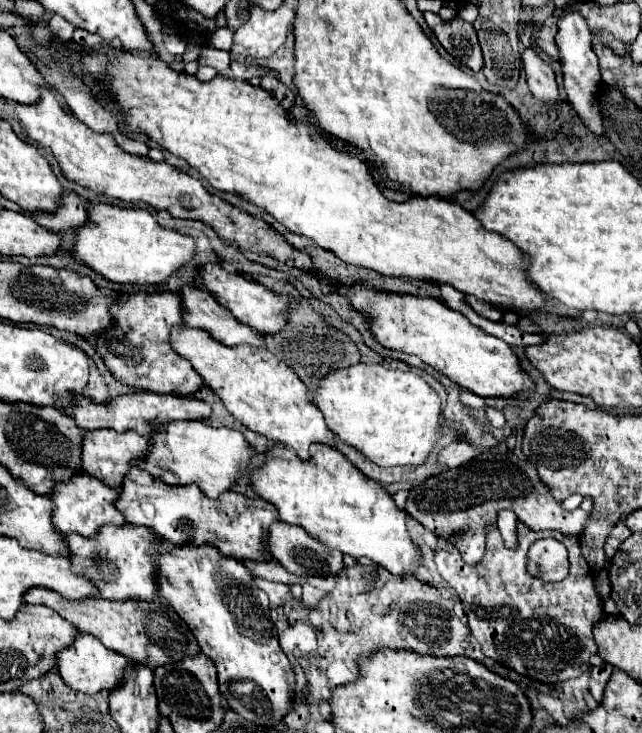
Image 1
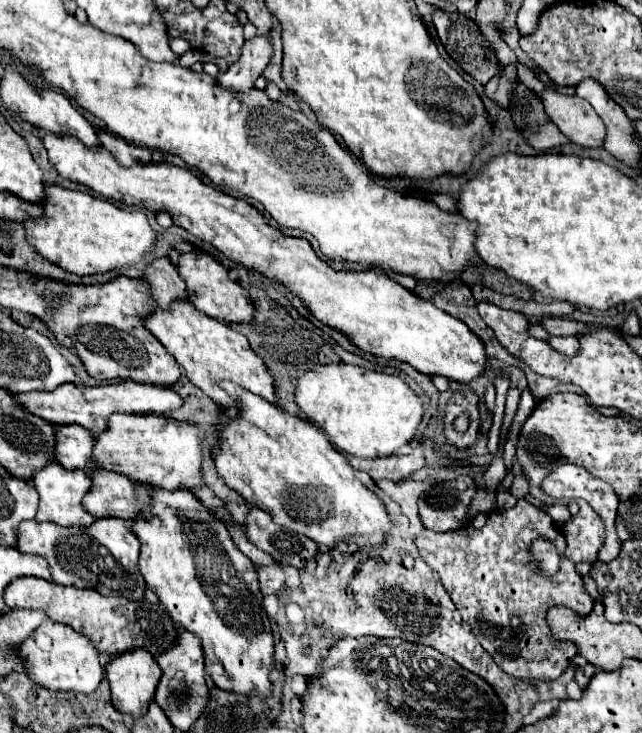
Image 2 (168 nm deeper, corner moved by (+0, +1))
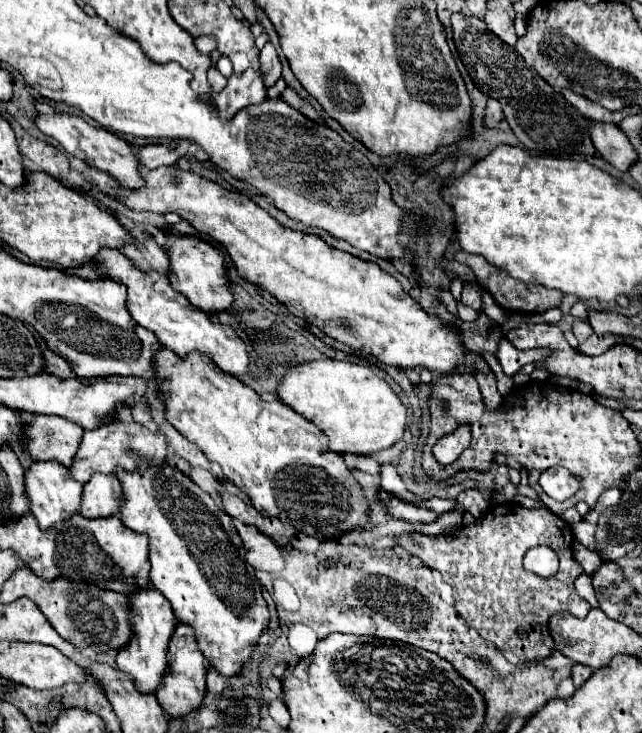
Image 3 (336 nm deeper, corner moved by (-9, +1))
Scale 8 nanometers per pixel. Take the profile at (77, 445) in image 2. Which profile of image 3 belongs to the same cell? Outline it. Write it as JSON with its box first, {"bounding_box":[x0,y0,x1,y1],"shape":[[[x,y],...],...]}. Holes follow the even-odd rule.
{"bounding_box":[23,415,83,467],"shape":[[[33,415],[25,421],[23,433],[25,449],[33,461],[55,459],[65,467],[71,465],[83,437],[81,425],[49,415]]]}

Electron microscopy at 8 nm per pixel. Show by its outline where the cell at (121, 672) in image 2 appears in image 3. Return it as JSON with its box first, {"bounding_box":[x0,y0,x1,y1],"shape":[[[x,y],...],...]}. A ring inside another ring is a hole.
{"bounding_box":[115,587,177,693],"shape":[[[153,587],[147,589],[137,589],[133,593],[127,595],[129,597],[129,605],[131,605],[131,615],[129,615],[129,623],[131,623],[131,639],[125,645],[125,649],[121,649],[115,657],[117,669],[133,675],[137,687],[143,693],[151,693],[157,689],[157,685],[161,683],[161,677],[165,673],[167,667],[167,643],[173,635],[173,629],[177,625],[177,619],[171,611],[169,601],[155,591]]]}

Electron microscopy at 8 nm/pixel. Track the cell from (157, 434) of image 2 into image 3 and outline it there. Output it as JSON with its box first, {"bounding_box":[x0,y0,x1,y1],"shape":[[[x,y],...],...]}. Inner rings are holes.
{"bounding_box":[69,421,167,483],"shape":[[[113,421],[83,433],[77,455],[73,457],[73,463],[69,467],[69,475],[75,481],[85,483],[93,473],[115,473],[117,469],[133,471],[141,459],[151,461],[153,465],[163,465],[165,457],[167,457],[167,441],[159,431],[149,431],[145,425],[135,421],[133,423]]]}

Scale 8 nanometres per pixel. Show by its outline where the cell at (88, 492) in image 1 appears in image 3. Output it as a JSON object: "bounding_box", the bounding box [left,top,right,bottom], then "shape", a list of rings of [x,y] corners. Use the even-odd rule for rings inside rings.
{"bounding_box":[25,461,83,529],"shape":[[[33,461],[31,467],[25,471],[25,495],[29,499],[29,509],[37,517],[41,529],[49,529],[51,525],[69,519],[71,515],[79,513],[81,507],[81,489],[83,485],[73,481],[59,461]]]}

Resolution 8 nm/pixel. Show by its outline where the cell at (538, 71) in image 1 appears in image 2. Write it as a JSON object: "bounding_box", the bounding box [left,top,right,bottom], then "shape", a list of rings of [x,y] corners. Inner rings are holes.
{"bounding_box":[540,87,604,147],"shape":[[[546,87],[540,93],[540,99],[548,117],[570,141],[582,147],[602,147],[600,141],[604,141],[604,123],[588,101],[562,95],[552,87]]]}

